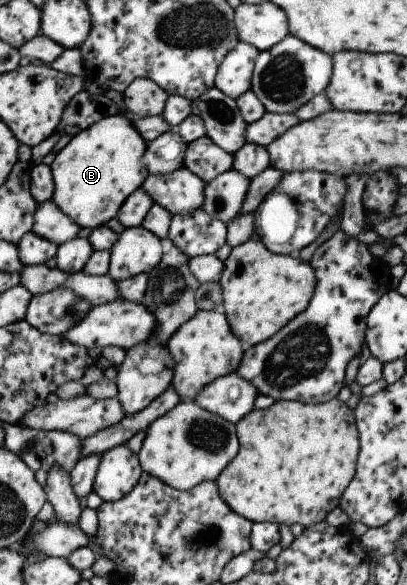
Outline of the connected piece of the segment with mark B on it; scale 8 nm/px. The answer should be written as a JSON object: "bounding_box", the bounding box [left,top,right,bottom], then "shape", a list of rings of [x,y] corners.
{"bounding_box":[49,116,148,228],"shape":[[[109,116],[73,135],[68,144],[55,154],[49,169],[53,178],[51,202],[79,228],[101,227],[117,216],[125,198],[141,187],[148,172],[141,160],[145,152],[145,140],[131,126],[130,116]]]}

